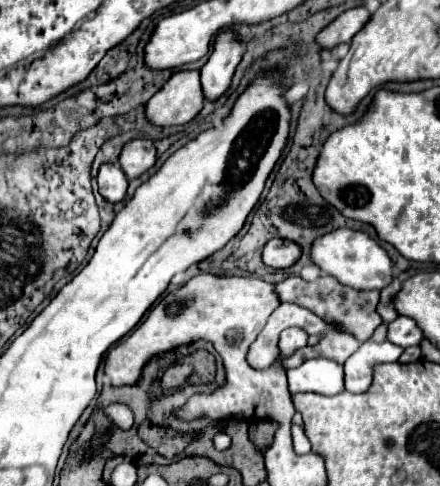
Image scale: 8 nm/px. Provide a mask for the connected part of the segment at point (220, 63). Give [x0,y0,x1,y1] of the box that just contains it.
[200,29,244,99]

